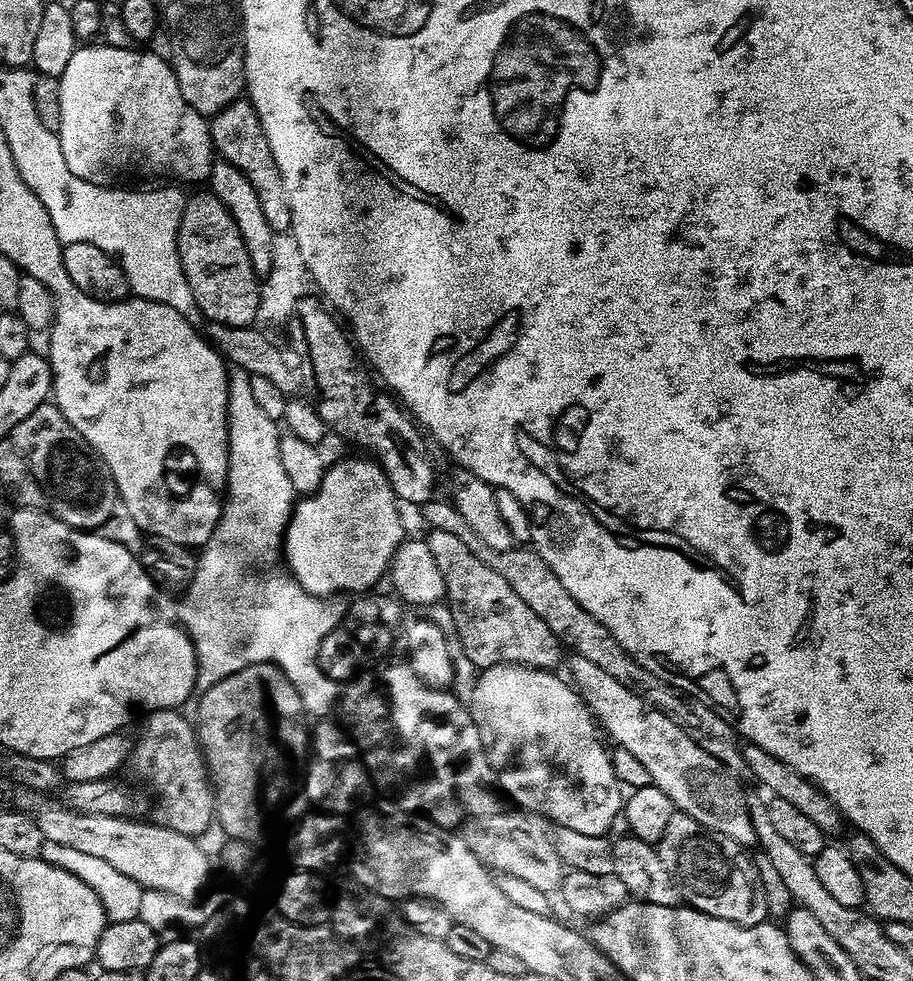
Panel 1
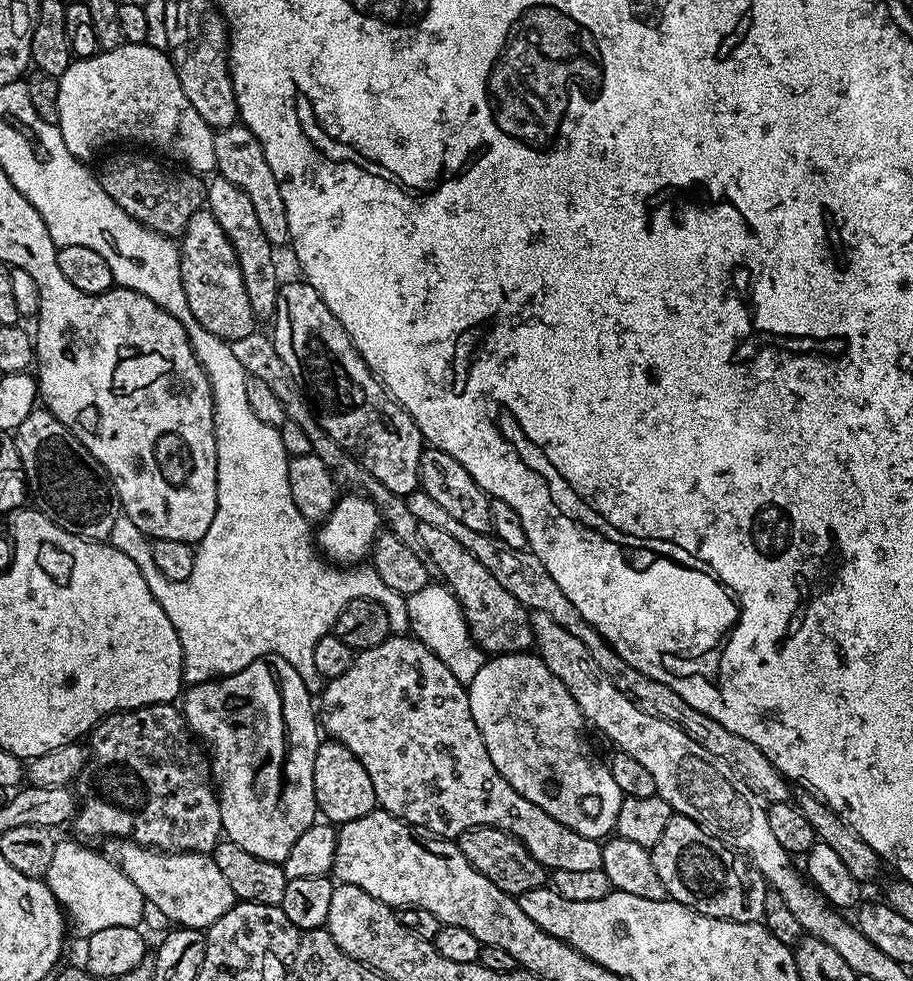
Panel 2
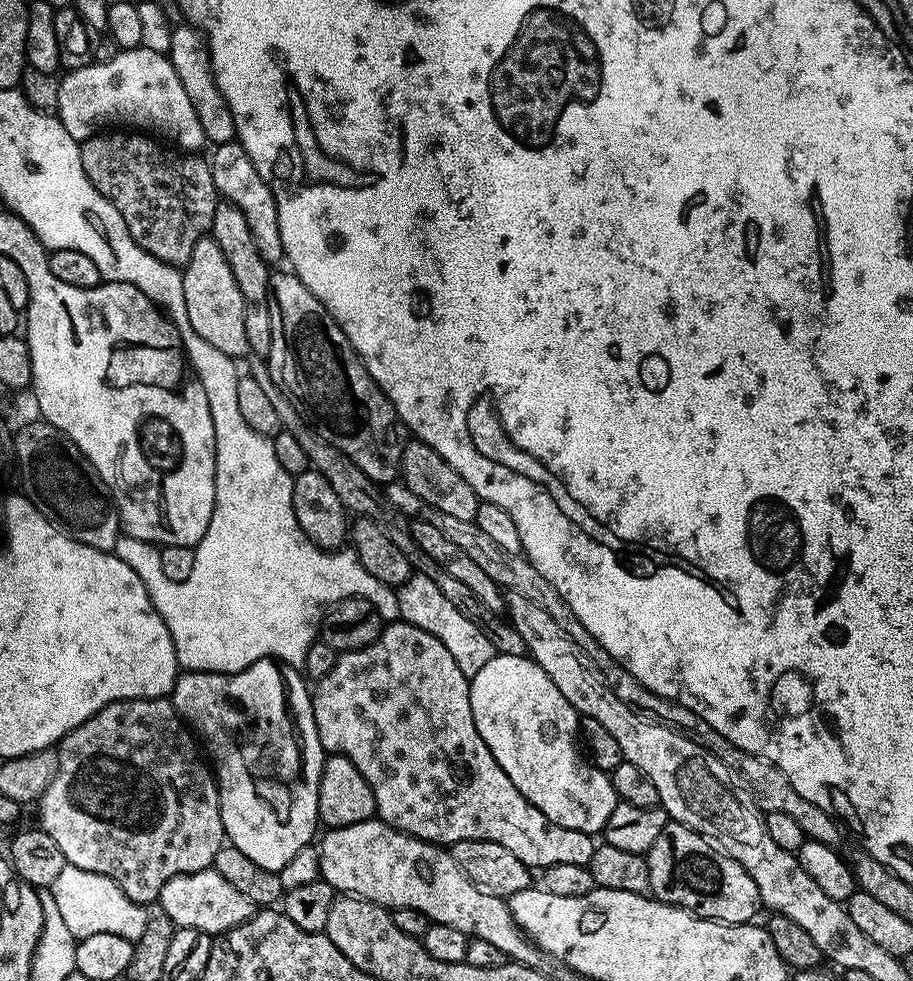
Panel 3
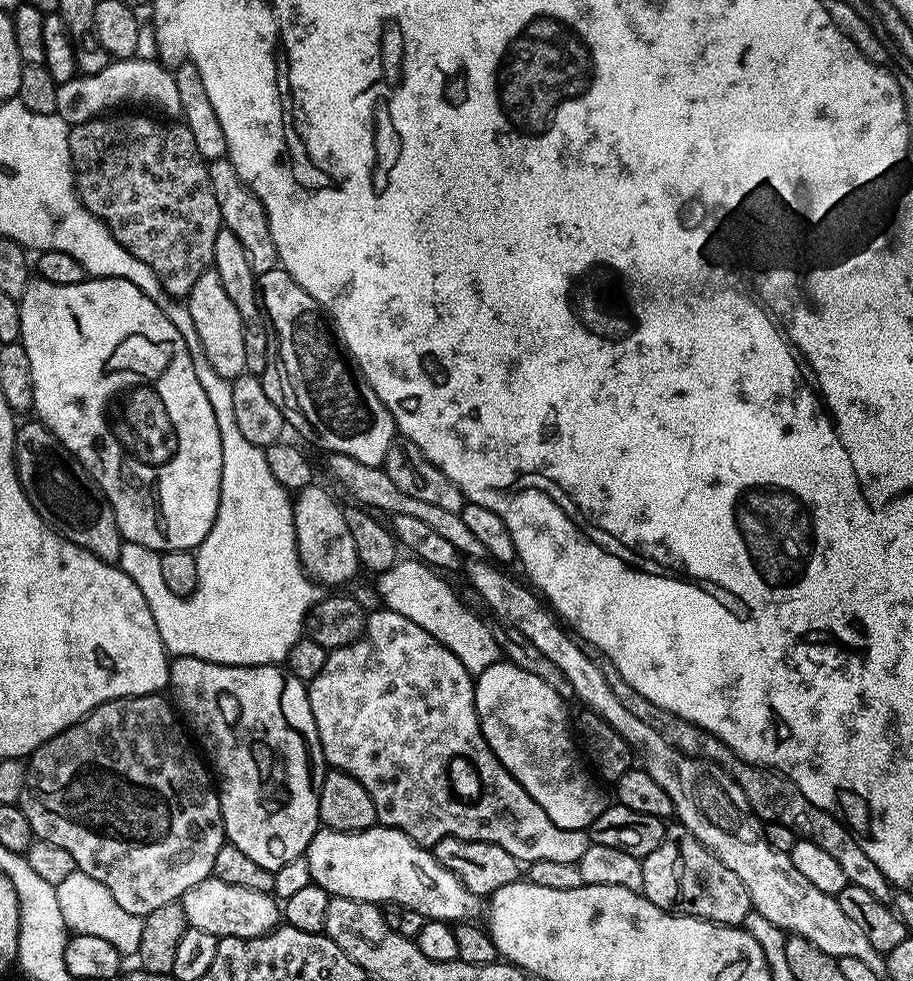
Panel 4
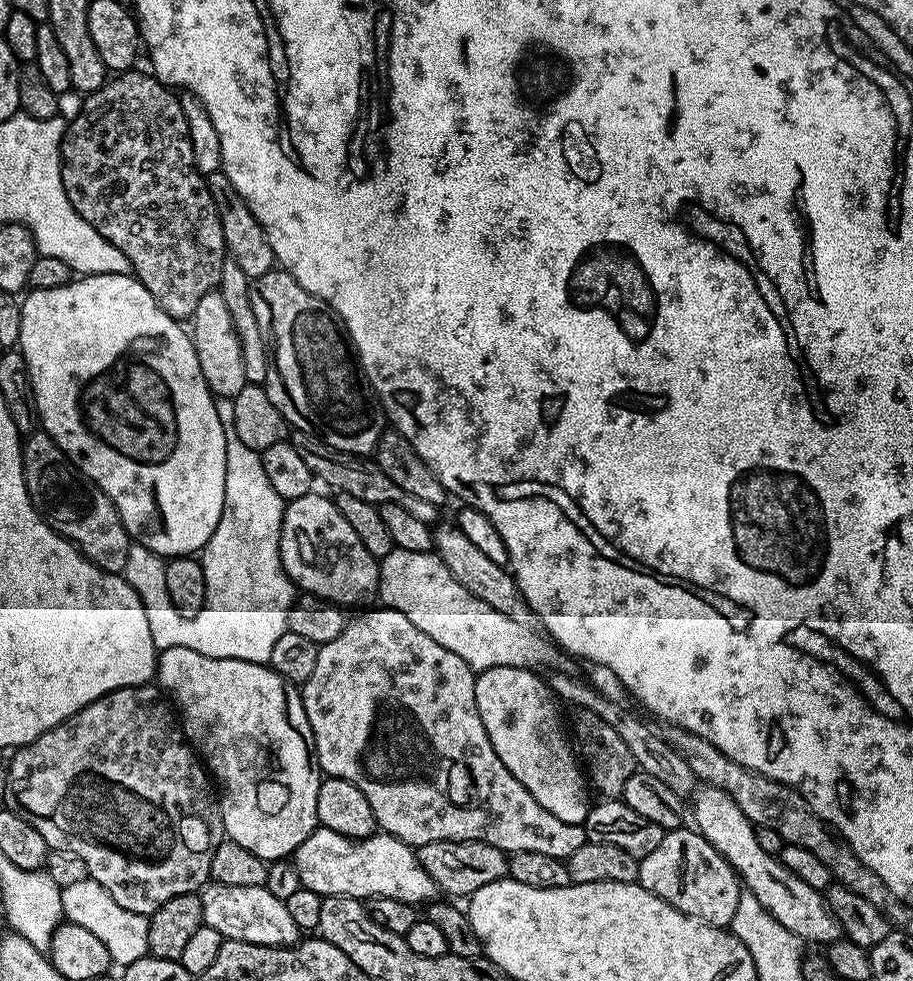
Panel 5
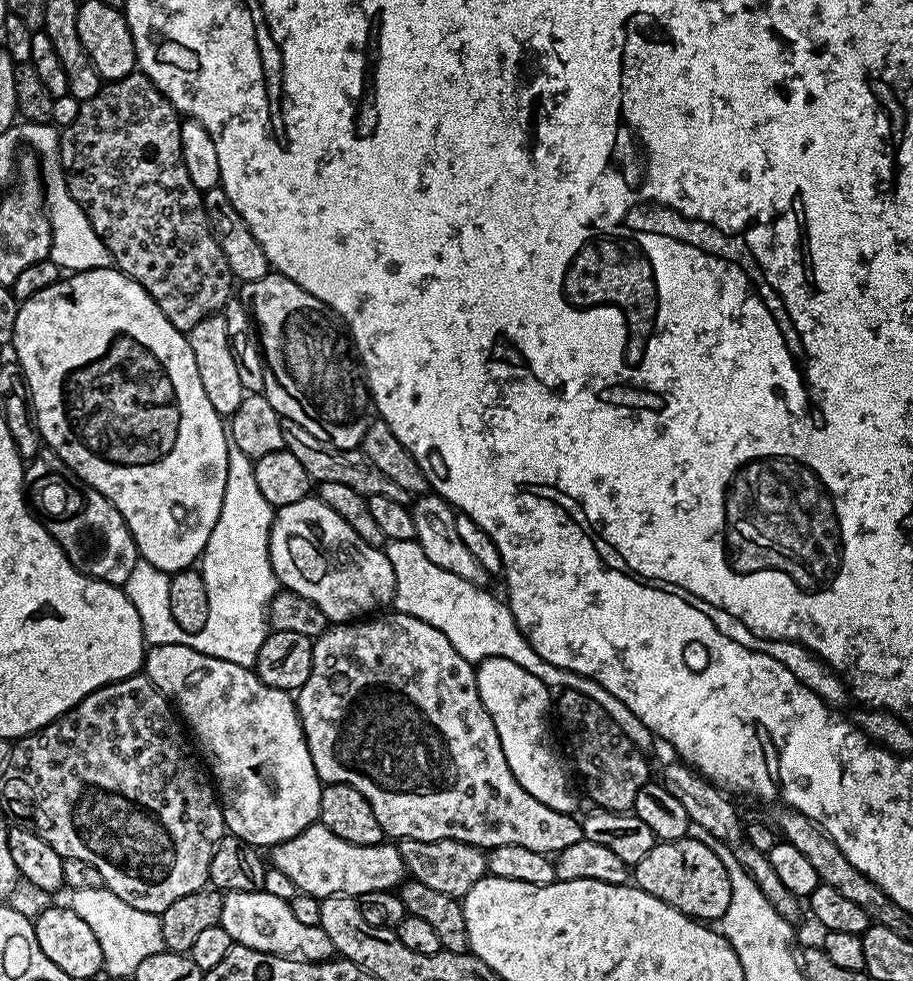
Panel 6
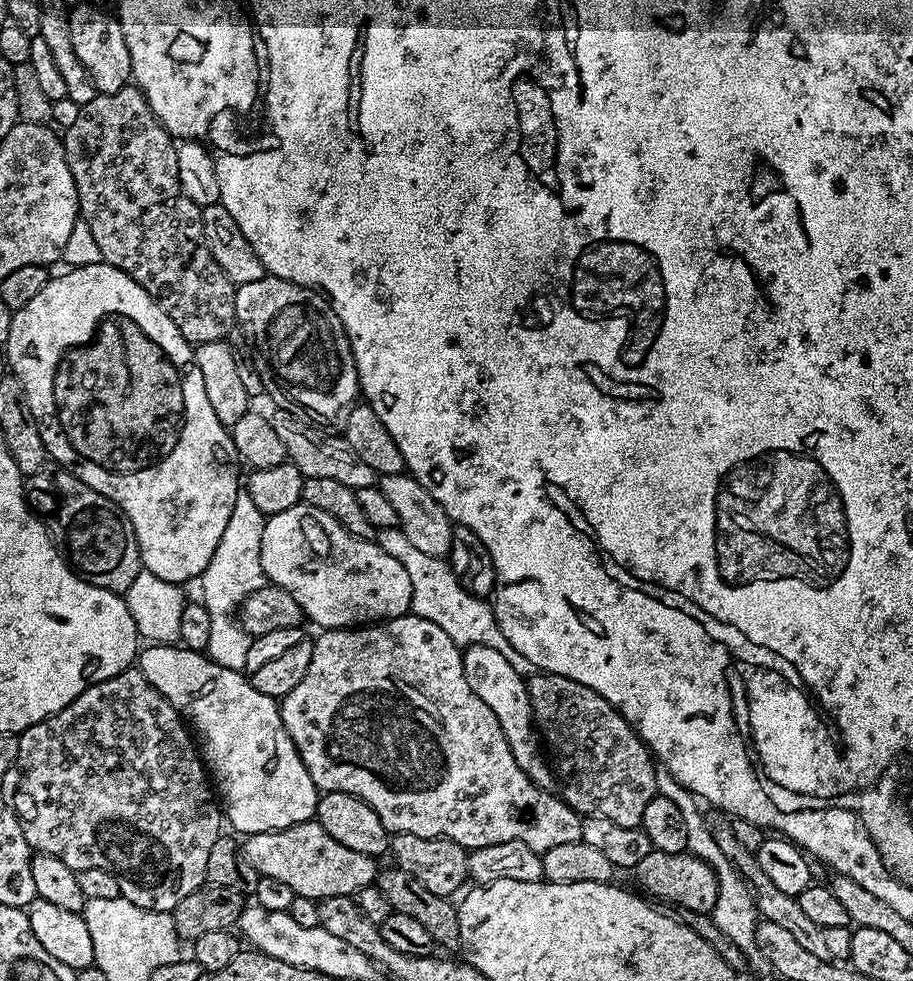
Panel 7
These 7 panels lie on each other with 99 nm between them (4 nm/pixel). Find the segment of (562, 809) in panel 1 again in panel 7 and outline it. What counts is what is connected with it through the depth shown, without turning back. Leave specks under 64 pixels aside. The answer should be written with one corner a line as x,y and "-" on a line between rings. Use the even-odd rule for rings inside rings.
471,644
468,648
463,649
462,655
466,670
466,682
470,682
470,690
474,690
474,694
478,694
478,698
482,698
482,702
486,702
486,706
490,706
490,710
494,710
494,718
498,718
502,732
506,734
506,740
510,742
510,750
514,754
514,760
518,762
518,766
522,766
524,773
536,784
551,785
551,780
552,783
554,780
554,772
549,761
545,757
545,761
540,757
542,740
536,731
536,721
532,719
532,703
525,677
520,676
518,670
514,670
514,666
510,666
510,662
506,662
506,658
502,658
502,654
498,654
498,650
490,650
490,646

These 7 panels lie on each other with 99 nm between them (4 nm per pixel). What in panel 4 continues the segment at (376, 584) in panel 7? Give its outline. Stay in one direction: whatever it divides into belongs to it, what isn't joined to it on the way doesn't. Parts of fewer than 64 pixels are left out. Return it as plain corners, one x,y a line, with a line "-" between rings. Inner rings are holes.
313,482
307,488
300,489
294,496
292,513
294,514
294,534
296,535
298,554
304,571
312,577
315,583
321,586
344,584
347,580
354,579
356,572
361,571
358,546
354,546
354,538
350,535
350,526
346,526
342,504
339,504
326,489
319,488
318,484

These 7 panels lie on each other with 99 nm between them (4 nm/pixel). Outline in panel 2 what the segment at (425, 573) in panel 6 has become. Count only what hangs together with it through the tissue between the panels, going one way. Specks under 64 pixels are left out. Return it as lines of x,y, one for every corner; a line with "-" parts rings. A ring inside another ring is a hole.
430,582
418,590
418,594
410,594
408,609
410,610
410,632
421,640
426,647
438,654
438,659
450,669
450,674
467,686
474,682
478,670
482,670
486,654
476,644
472,631
468,628
468,620
461,610
455,594
443,582

